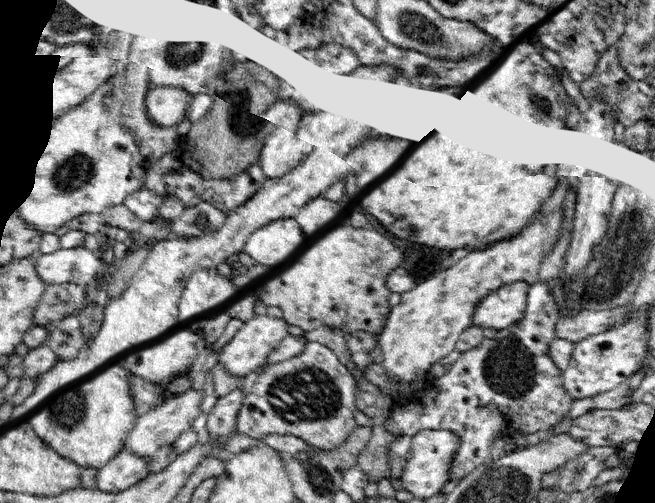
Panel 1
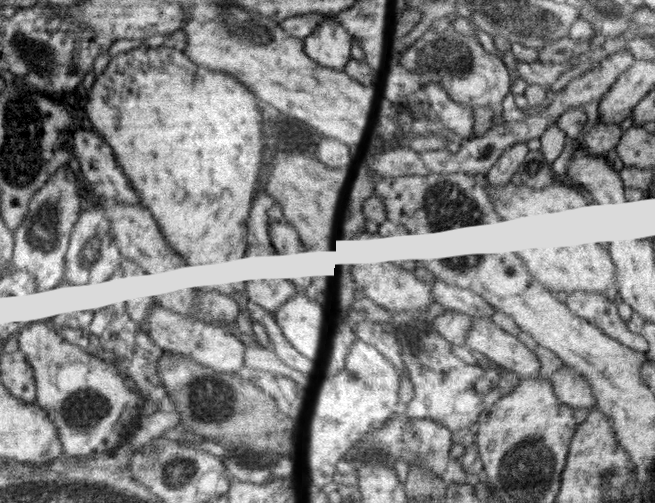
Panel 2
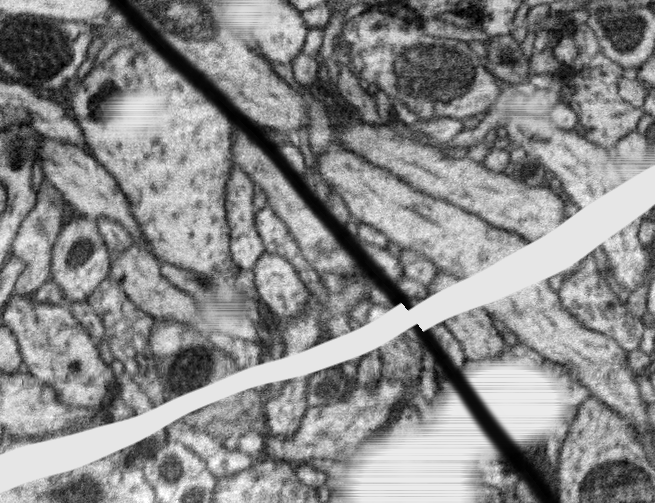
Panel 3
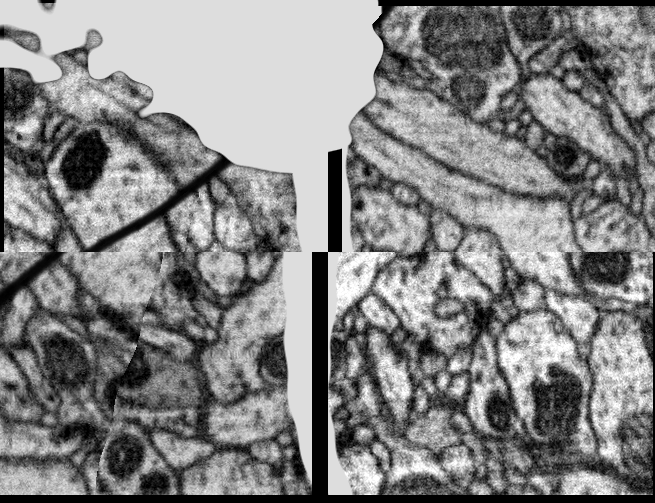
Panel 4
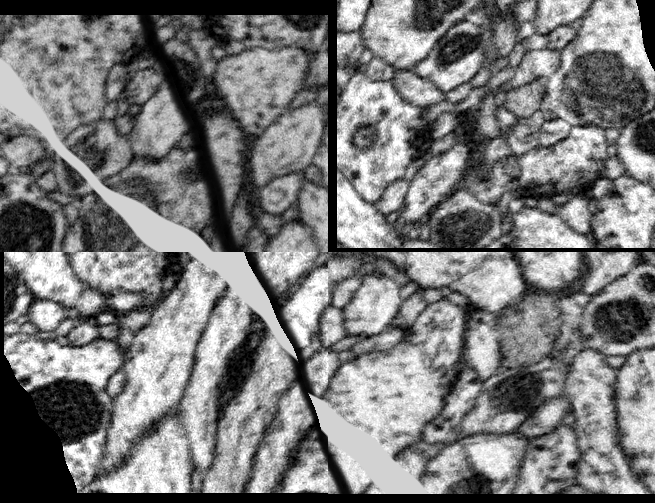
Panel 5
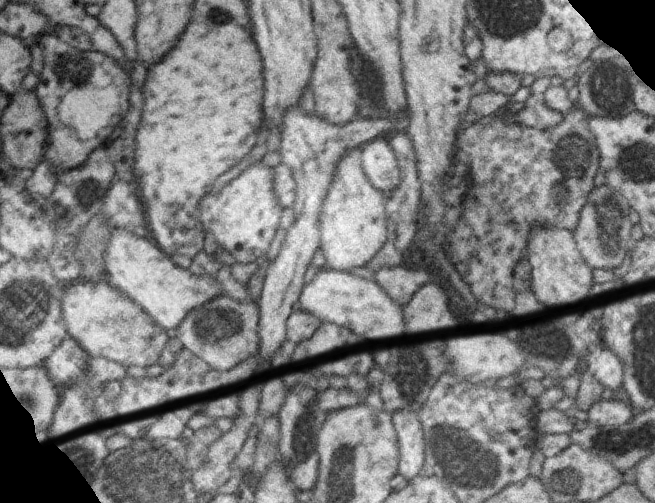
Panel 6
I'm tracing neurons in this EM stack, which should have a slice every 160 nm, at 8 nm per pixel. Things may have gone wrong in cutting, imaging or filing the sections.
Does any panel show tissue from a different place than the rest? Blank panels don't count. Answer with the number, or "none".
none

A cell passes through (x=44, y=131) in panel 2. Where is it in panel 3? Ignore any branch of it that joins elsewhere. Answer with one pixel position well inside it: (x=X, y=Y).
(x=7, y=156)

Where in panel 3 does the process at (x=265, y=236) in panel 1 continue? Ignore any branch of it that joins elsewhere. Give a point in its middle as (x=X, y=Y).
(x=280, y=287)

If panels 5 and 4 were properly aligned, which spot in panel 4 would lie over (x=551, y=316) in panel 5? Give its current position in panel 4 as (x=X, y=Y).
(x=146, y=407)

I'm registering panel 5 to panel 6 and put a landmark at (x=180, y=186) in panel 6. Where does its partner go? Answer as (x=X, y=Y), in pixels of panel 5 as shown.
(x=428, y=367)

